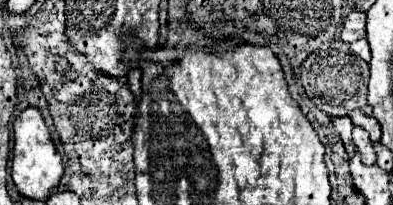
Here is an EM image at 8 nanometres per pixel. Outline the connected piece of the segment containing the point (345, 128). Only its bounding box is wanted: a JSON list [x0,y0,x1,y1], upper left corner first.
[332,117,356,157]

